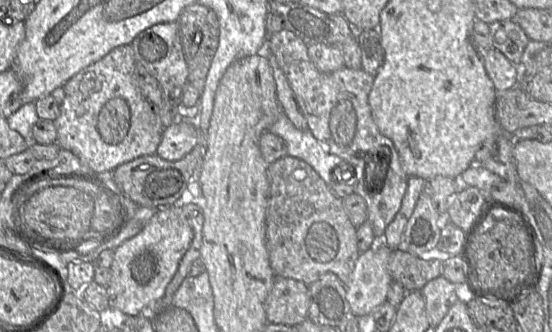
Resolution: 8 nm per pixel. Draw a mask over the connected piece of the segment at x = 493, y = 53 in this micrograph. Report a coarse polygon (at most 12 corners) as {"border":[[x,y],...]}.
{"border":[[498,49],[484,67],[496,91],[518,85],[516,66]]}

